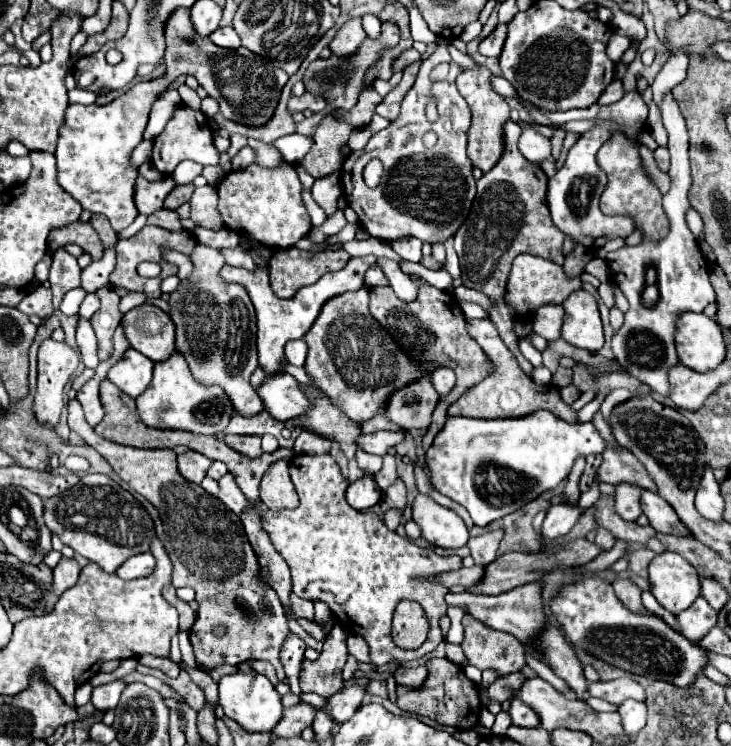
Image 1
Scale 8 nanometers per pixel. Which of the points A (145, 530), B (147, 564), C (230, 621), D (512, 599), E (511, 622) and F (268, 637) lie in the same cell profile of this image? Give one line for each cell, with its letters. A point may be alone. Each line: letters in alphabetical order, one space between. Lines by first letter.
A
B
C F
D E

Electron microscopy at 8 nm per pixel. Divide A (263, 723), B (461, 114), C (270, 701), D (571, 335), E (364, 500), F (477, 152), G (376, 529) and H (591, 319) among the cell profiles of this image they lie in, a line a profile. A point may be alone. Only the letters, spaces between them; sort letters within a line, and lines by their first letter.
A C
B
D H
E
F
G

